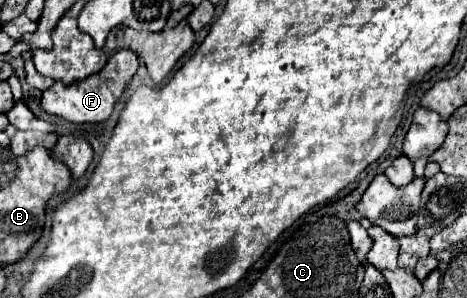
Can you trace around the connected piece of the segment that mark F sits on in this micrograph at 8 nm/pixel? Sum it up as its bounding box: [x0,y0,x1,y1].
[42,50,138,124]

